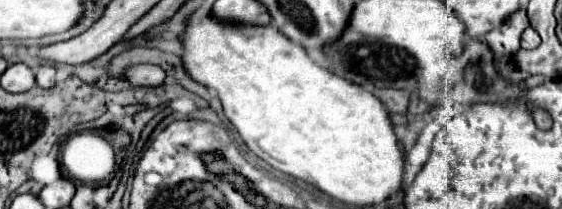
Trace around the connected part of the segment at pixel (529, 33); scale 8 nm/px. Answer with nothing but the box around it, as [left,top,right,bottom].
[521,27,541,49]

